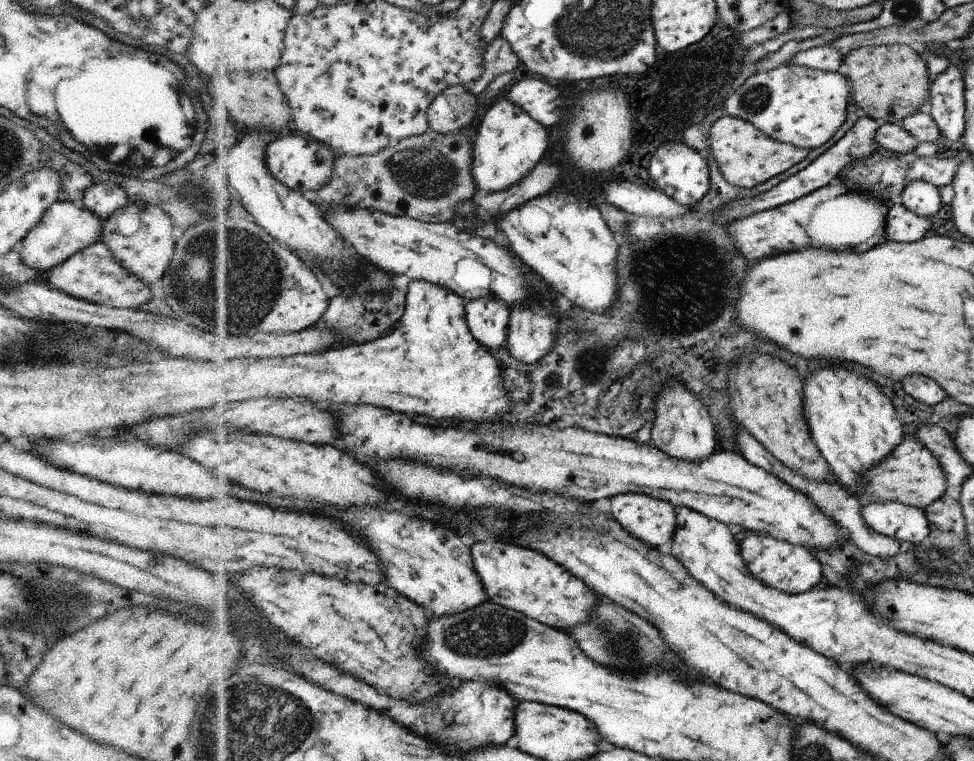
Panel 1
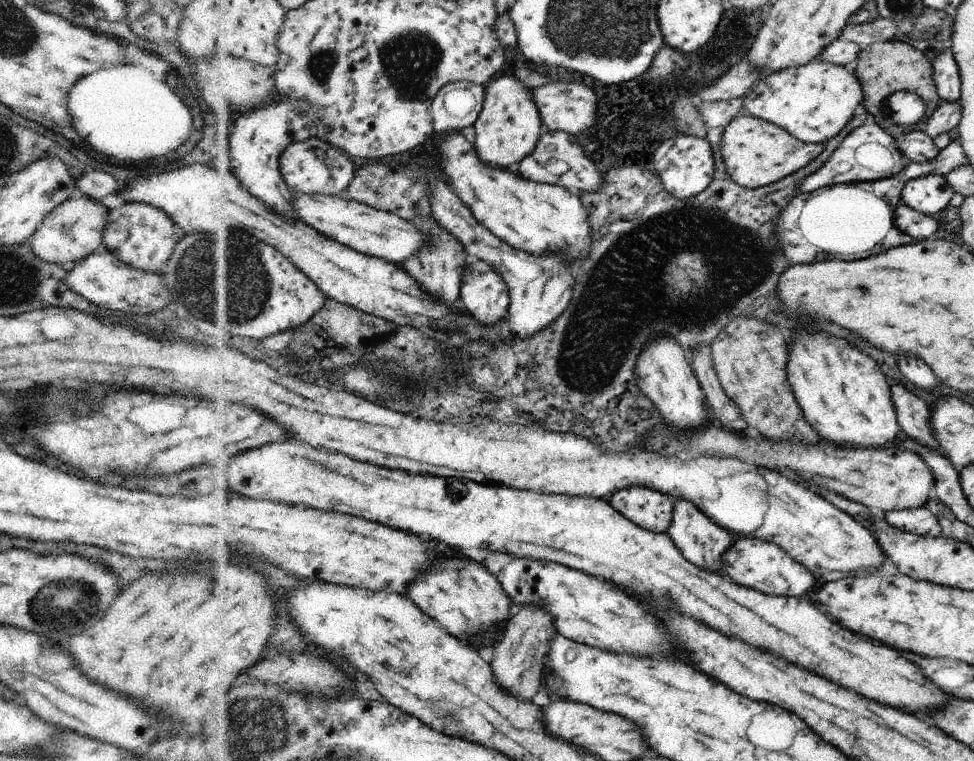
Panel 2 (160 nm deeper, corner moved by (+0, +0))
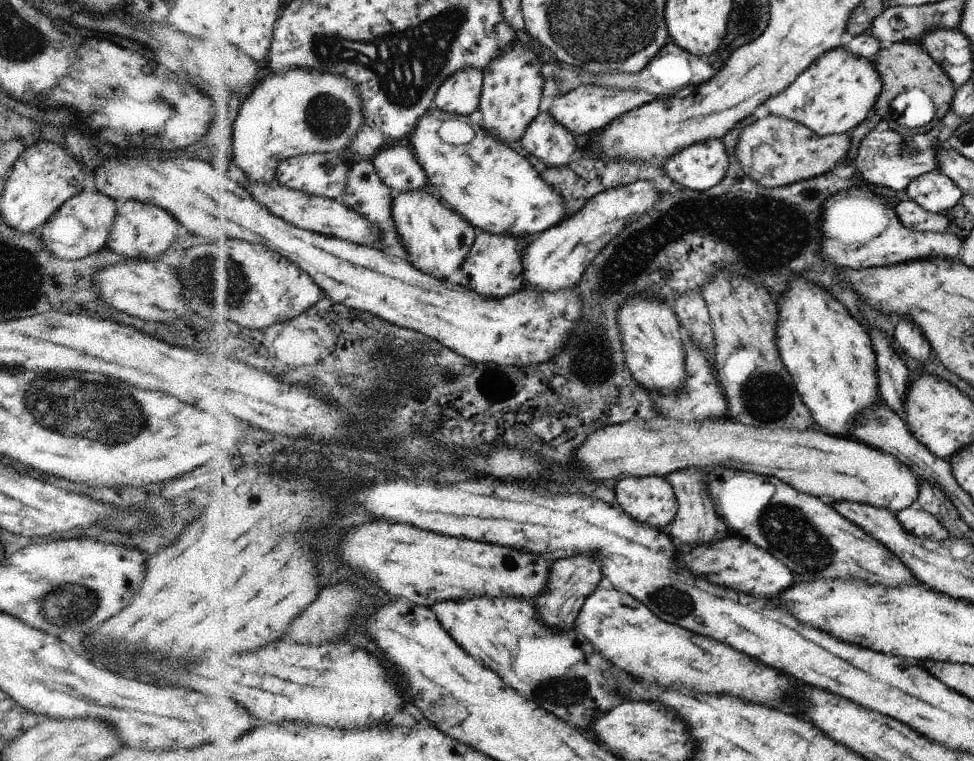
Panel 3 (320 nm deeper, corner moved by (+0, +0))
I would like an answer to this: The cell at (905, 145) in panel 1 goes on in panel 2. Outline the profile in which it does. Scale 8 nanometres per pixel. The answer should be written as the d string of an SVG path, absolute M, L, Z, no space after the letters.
M924 130L910 132L904 138L896 140L898 148L908 162L927 163L934 160L941 151Z

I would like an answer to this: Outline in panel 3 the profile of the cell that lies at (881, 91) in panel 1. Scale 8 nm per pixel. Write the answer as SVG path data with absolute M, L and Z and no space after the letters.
M900 41L892 43L889 46L884 46L881 48L879 54L872 59L872 62L875 63L875 67L883 77L883 92L880 93L878 101L875 104L876 113L879 114L882 120L890 120L890 114L892 114L893 109L891 107L892 101L899 94L912 89L920 89L926 92L933 105L936 106L936 114L934 113L934 118L932 118L932 122L930 121L926 130L932 130L951 109L951 104L954 102L958 89L943 70L943 67L927 53L927 49L923 46L922 42Z

